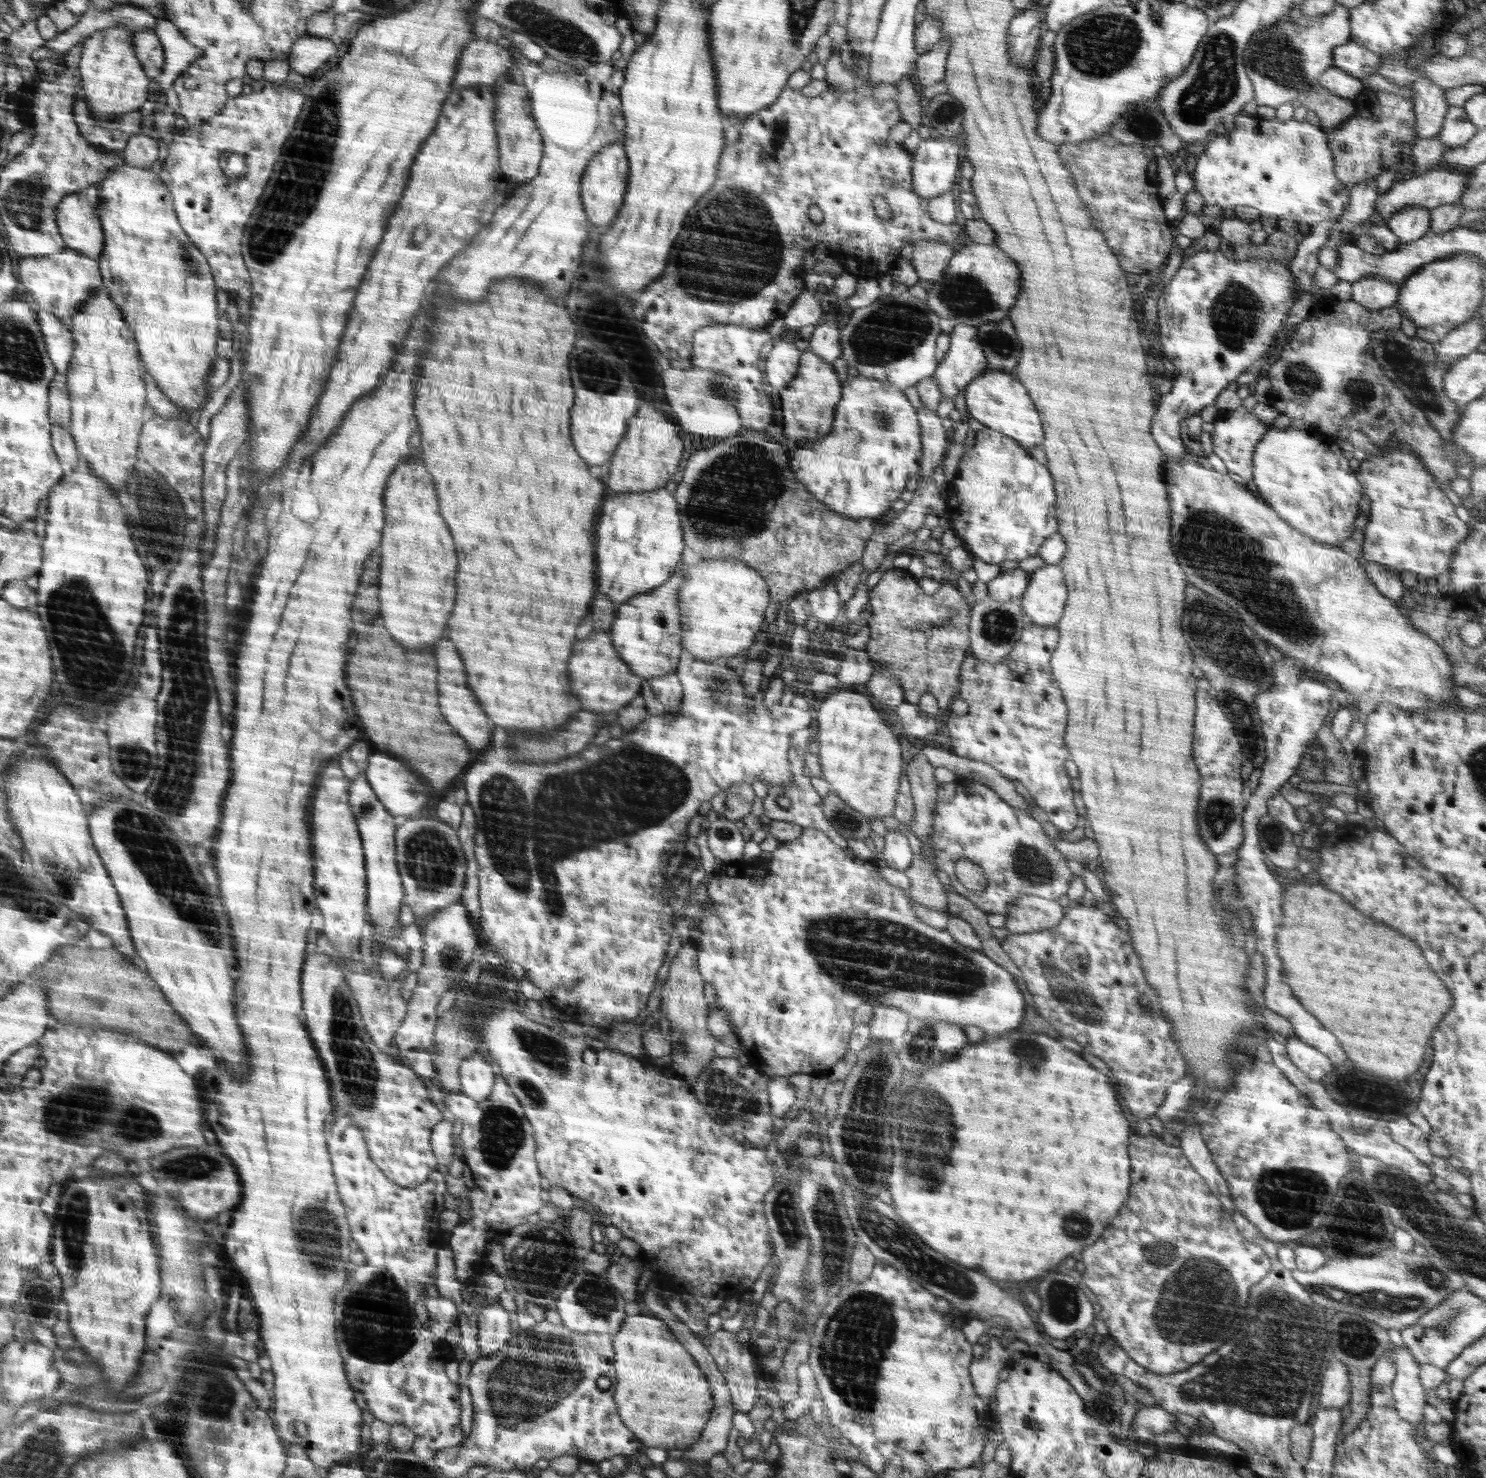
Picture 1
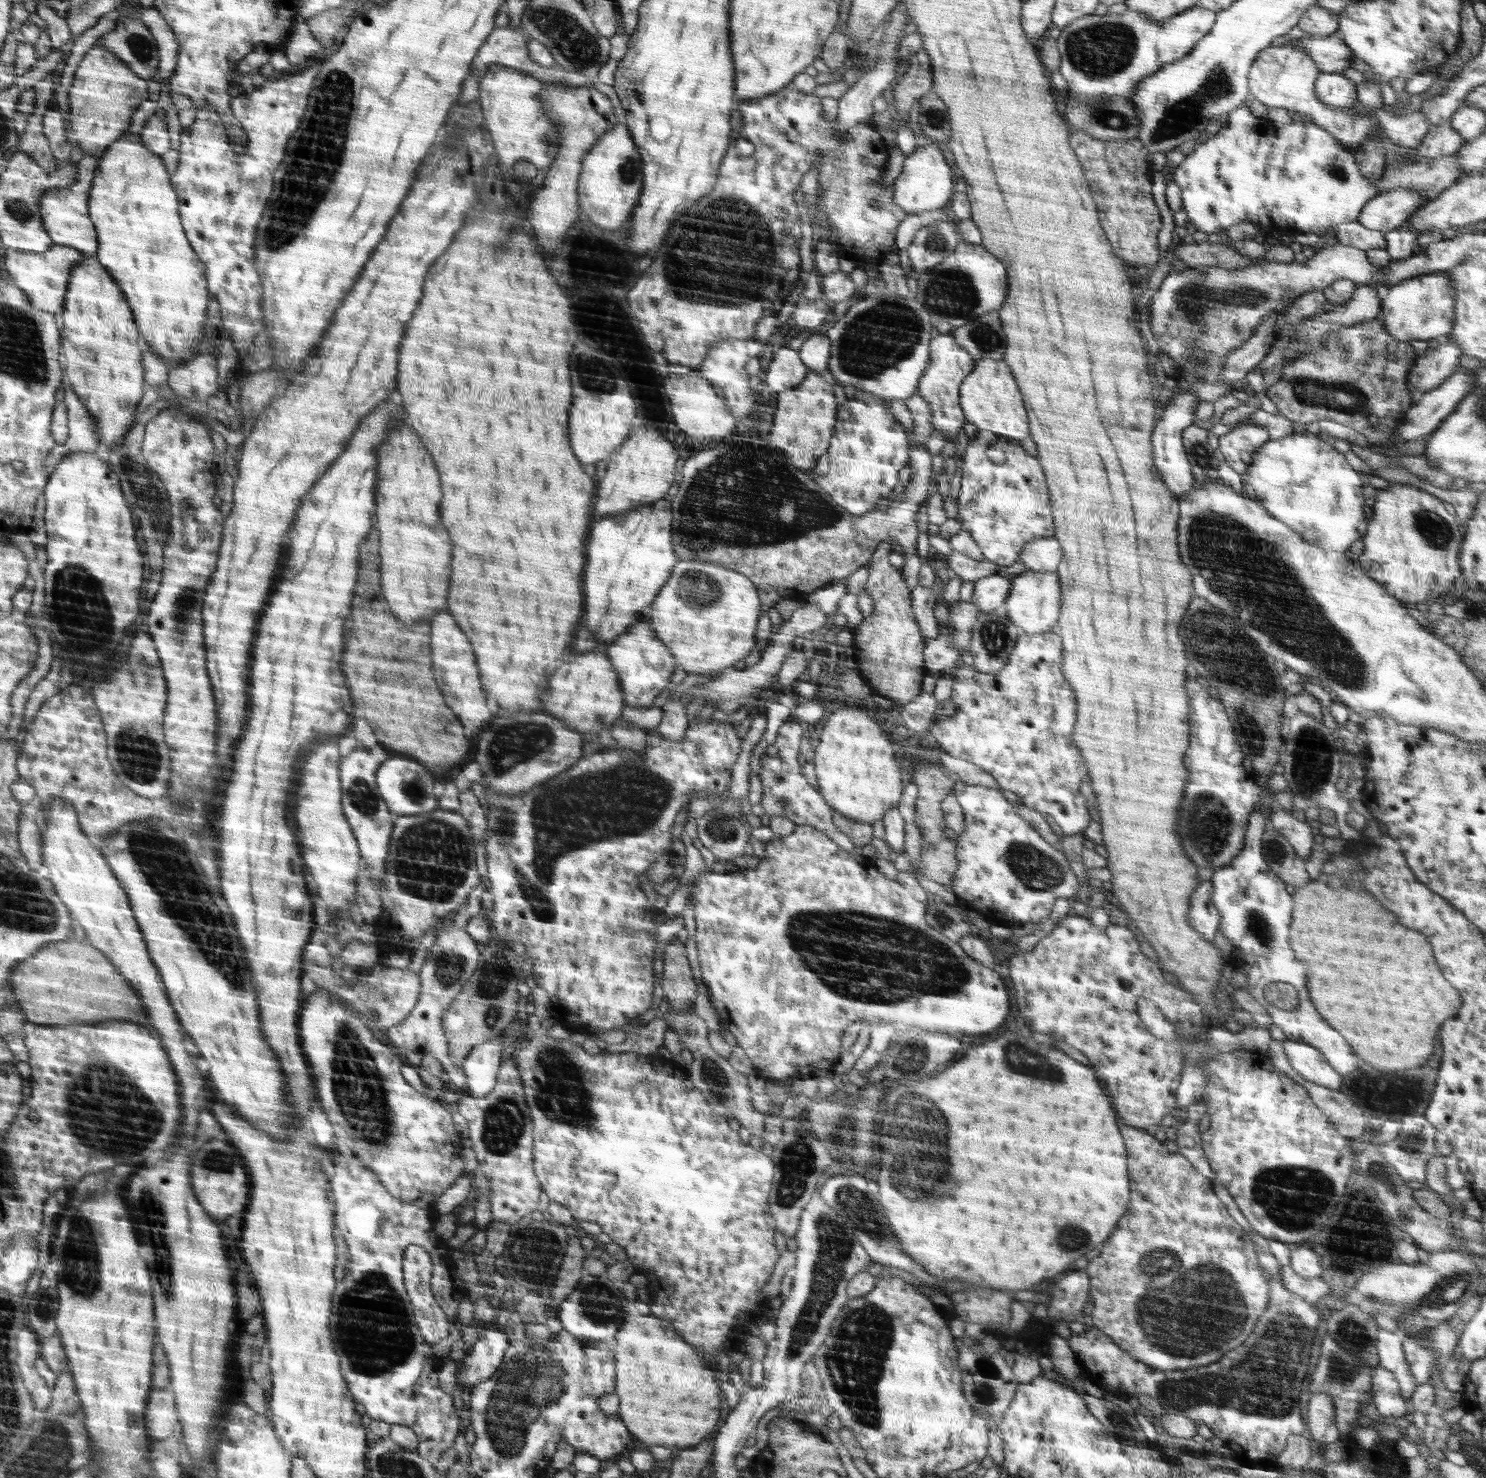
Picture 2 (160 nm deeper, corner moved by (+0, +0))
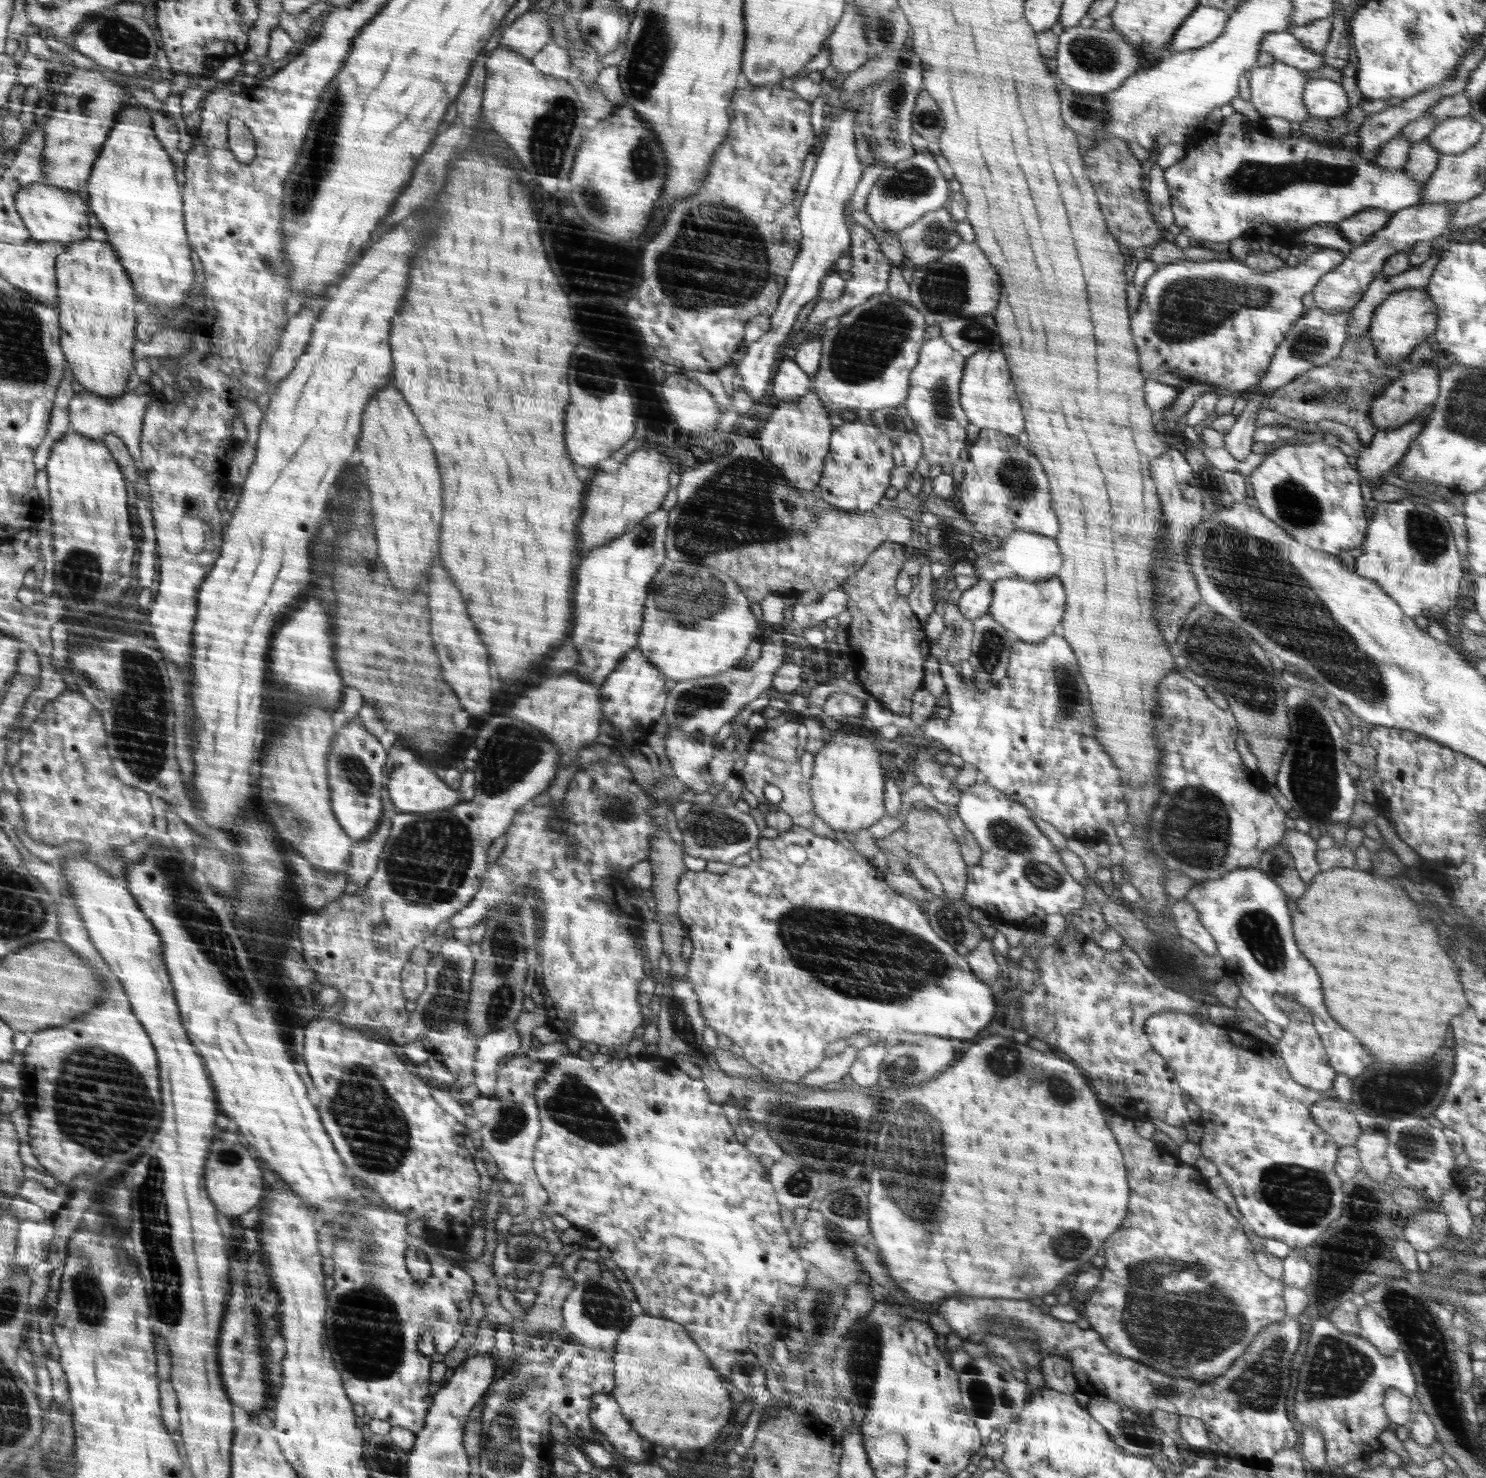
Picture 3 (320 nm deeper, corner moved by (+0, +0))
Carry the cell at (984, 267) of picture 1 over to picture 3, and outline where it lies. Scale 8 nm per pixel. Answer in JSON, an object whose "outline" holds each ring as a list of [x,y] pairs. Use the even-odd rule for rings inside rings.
{"outline":[[[962,241],[931,263],[912,268],[913,279],[909,283],[910,294],[906,301],[917,307],[930,325],[951,318],[993,314],[1000,304],[1001,278],[975,241]]]}

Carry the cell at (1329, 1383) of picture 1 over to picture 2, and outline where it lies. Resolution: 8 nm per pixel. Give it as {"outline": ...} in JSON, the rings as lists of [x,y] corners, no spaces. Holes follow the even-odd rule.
{"outline":[[[1327,1392],[1311,1395],[1308,1404],[1308,1430],[1315,1440],[1315,1445],[1326,1445],[1339,1440],[1335,1419],[1336,1413],[1331,1396]]]}

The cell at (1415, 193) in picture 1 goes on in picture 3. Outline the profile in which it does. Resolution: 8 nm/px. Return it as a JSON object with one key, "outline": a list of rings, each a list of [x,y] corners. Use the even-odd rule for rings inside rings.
{"outline":[[[1370,208],[1353,217],[1342,219],[1337,225],[1344,238],[1358,247],[1370,240],[1375,232],[1382,230],[1390,220],[1390,215],[1392,216],[1392,213],[1387,210]]]}

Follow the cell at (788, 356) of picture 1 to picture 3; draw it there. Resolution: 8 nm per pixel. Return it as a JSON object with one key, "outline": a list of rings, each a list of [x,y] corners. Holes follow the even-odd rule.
{"outline":[[[783,360],[774,374],[772,392],[781,402],[798,402],[811,392],[808,380],[808,374],[794,360]]]}

